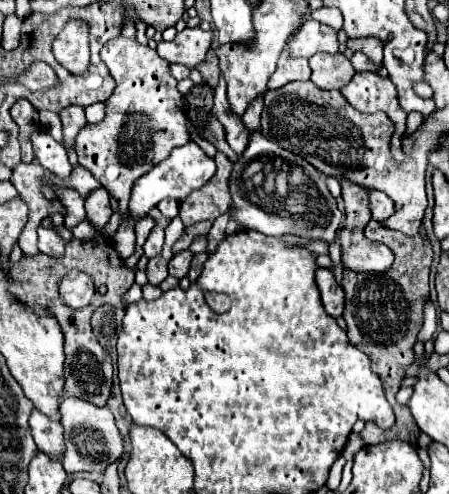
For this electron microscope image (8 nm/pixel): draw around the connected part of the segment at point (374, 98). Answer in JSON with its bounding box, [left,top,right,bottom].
[340,72,406,164]

